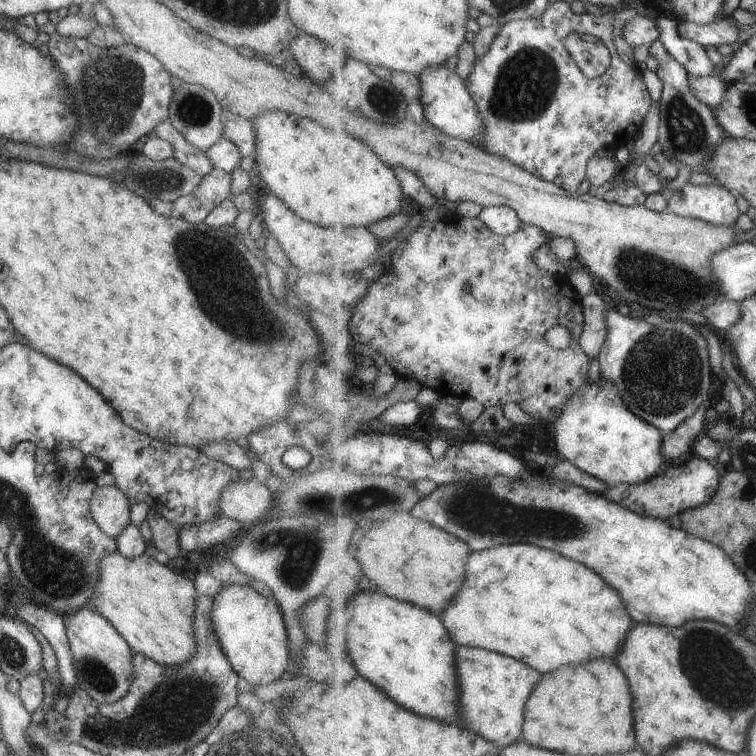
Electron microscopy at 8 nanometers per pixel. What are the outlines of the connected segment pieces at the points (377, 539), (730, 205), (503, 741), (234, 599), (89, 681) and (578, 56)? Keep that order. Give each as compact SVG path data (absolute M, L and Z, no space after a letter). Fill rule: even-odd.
M412 513L396 514L392 520L376 522L367 532L362 531L355 552L361 569L364 566L361 574L370 576L386 594L440 615L466 586L466 574L470 574L466 564L470 562L470 554L472 546L466 540L420 520ZM362 534L366 534L364 540Z
M689 182L670 199L666 213L706 220L711 224L737 226L738 218L742 216L737 195L718 184L696 186Z
M458 648L458 669L463 696L464 724L503 748L523 739L528 700L538 690L544 674L526 662L482 648Z
M226 584L218 594L212 596L210 622L220 650L240 678L254 686L286 679L291 661L291 643L282 610L272 597L262 596L249 585Z
M91 607L80 608L72 614L64 615L63 618L78 676L78 687L88 692L95 703L114 704L124 698L126 692L130 692L134 680L132 646L102 614L93 611Z
M573 33L566 40L573 58L589 78L603 76L613 66L611 48L599 37Z

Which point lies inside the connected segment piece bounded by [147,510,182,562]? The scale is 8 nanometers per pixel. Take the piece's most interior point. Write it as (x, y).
(165, 538)

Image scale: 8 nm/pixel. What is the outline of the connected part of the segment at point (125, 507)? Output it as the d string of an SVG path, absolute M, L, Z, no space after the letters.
M115 485L97 488L90 498L90 512L102 532L114 538L131 522L130 502Z

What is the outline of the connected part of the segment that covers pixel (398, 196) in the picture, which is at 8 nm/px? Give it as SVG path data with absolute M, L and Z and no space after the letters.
M264 112L264 114L256 116L256 118L252 118L251 122L252 126L254 126L254 132L256 132L256 168L258 168L260 178L270 187L272 193L279 200L282 200L292 212L296 212L296 214L303 220L306 220L306 222L324 228L332 228L332 226L334 226L334 228L344 228L344 226L350 226L350 228L360 226L368 227L370 224L378 222L378 220L382 220L382 218L392 217L394 212L400 210L402 200L404 200L404 196L407 196L406 192L404 192L404 188L402 188L402 184L400 184L402 180L398 180L394 168L386 164L385 161L382 161L377 152L371 146L368 146L366 142L362 142L362 140L350 136L348 132L330 132L329 129L323 128L318 122L310 118L300 118L300 116L286 112Z

